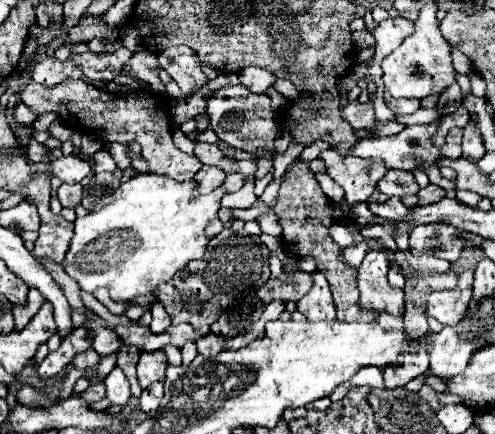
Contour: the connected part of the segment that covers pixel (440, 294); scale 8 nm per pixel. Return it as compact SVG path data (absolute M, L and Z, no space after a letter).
M462 268L458 274L458 284L452 290L432 290L426 302L426 314L442 324L456 324L464 318L464 312L472 298L472 278L474 272Z

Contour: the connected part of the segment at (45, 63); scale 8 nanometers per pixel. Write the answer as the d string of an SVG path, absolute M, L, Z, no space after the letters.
M44 56L34 64L32 80L44 86L56 86L66 78L80 78L82 70L76 68L72 58L58 60L56 56Z

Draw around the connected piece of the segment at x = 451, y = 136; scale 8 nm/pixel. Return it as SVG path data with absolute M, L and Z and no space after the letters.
M450 130L448 132L448 146L442 148L442 154L448 158L460 158L460 152L462 152L460 134L458 134L458 130Z

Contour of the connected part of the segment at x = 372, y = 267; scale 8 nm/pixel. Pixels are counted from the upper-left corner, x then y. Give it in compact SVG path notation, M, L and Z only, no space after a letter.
M378 240L380 248L370 250L358 268L358 288L360 306L377 313L388 312L394 316L404 314L404 290L388 284L388 268L392 260L392 250Z

